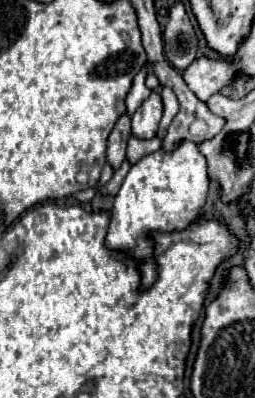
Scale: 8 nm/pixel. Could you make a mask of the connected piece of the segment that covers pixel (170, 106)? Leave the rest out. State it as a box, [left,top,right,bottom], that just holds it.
[156,88,180,138]

